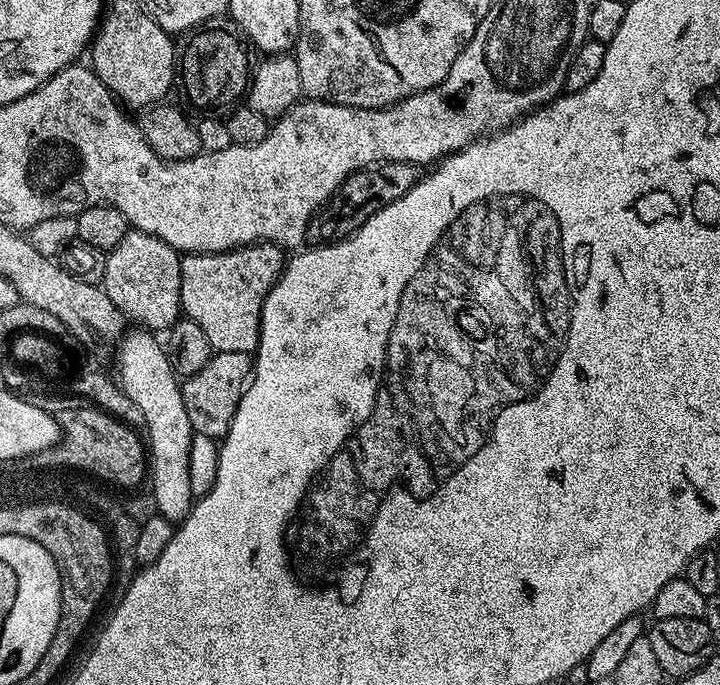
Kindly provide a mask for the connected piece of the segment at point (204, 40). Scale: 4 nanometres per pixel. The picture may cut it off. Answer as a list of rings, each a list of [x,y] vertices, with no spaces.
[[[217,18],[210,26],[201,26],[187,37],[188,40],[178,52],[178,80],[184,83],[184,92],[188,100],[196,108],[208,108],[209,113],[219,113],[219,108],[225,110],[239,105],[245,99],[250,77],[254,71],[254,60],[248,57],[250,45],[243,32],[237,30],[235,22],[230,18]]]

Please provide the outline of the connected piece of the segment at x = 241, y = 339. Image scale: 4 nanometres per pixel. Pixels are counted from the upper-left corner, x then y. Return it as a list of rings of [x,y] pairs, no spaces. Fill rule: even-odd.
[[[271,242],[247,244],[245,248],[231,248],[229,252],[193,252],[180,257],[181,294],[180,307],[187,319],[198,322],[210,341],[213,353],[255,353],[260,344],[260,319],[262,306],[272,287],[286,267],[286,252],[280,245]]]

